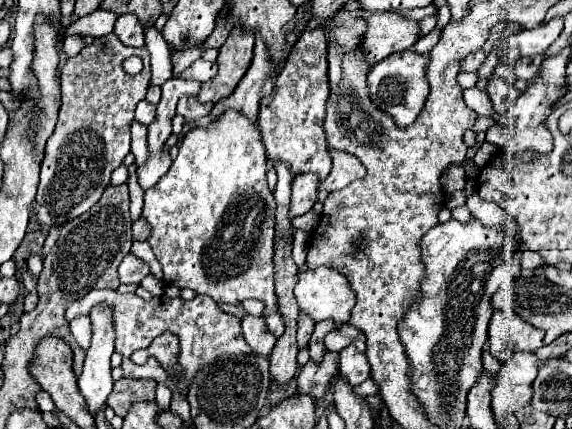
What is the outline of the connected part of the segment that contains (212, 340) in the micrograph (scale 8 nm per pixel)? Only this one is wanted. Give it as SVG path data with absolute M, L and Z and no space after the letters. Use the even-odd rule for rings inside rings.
M93 289L85 297L73 301L67 309L67 319L77 319L81 315L91 313L91 307L107 303L113 311L113 327L115 327L115 351L123 357L123 377L129 379L155 379L157 383L163 383L173 393L187 395L189 385L197 371L207 367L209 363L217 361L221 355L245 355L249 353L249 345L243 339L241 333L241 319L237 319L231 313L225 313L211 297L197 295L191 301L185 301L181 297L169 299L169 297L153 297L149 301L137 297L135 293L119 293L111 289ZM165 331L171 331L179 337L179 355L177 363L181 365L181 373L173 375L161 367L161 363L155 357L149 357L143 365L135 365L131 361L131 355L137 349L147 349L155 337L163 335Z

